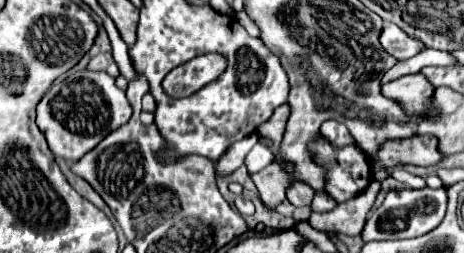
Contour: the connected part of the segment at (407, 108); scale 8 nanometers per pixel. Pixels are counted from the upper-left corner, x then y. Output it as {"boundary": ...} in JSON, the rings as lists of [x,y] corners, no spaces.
{"boundary":[[[409,74],[401,76],[393,82],[381,86],[381,94],[393,102],[397,102],[405,114],[431,118],[433,108],[433,92],[435,88],[425,80],[423,74]]]}

